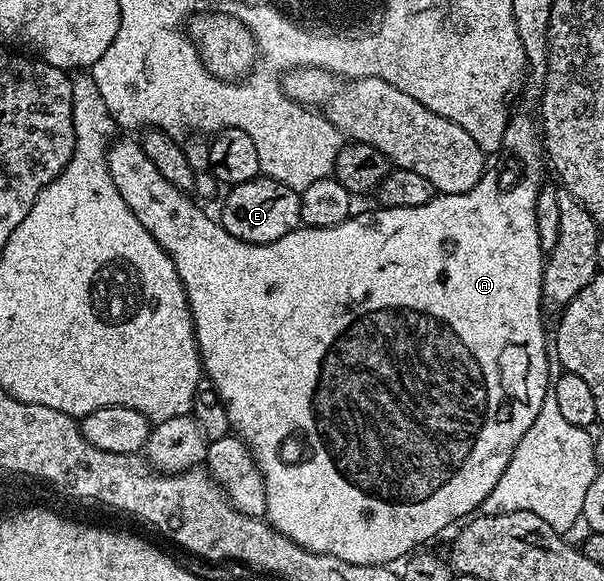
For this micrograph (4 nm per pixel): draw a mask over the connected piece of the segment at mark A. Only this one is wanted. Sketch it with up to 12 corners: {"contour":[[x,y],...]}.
{"contour":[[534,118],[471,191],[235,239],[136,140],[265,517],[408,558],[551,390]]}

